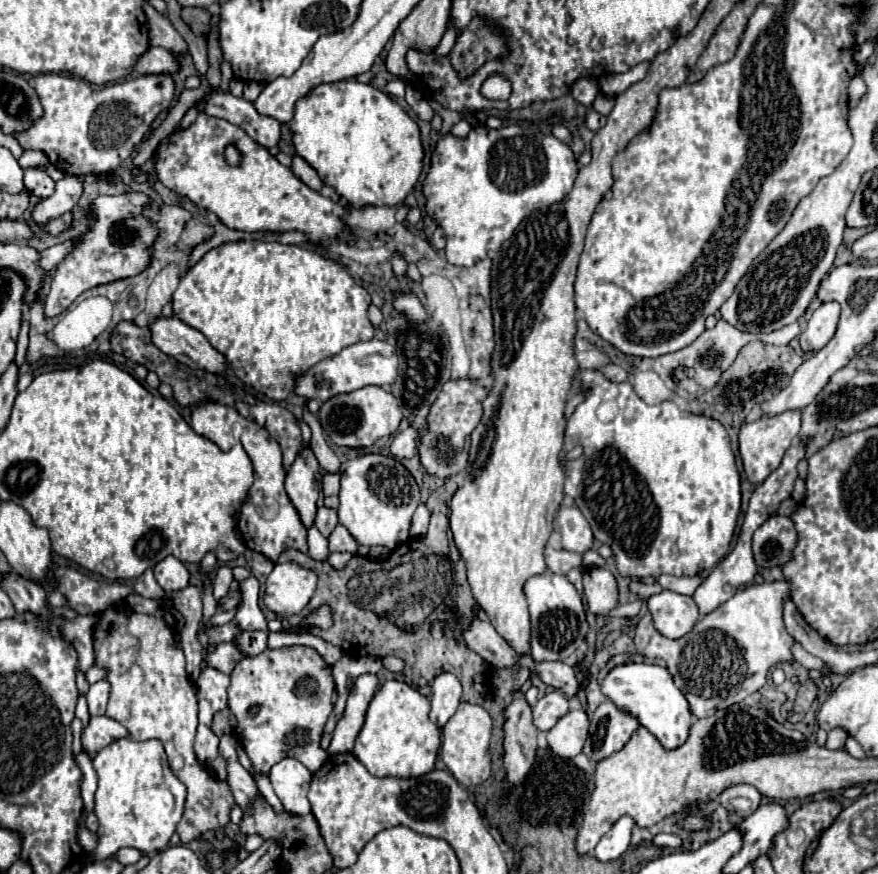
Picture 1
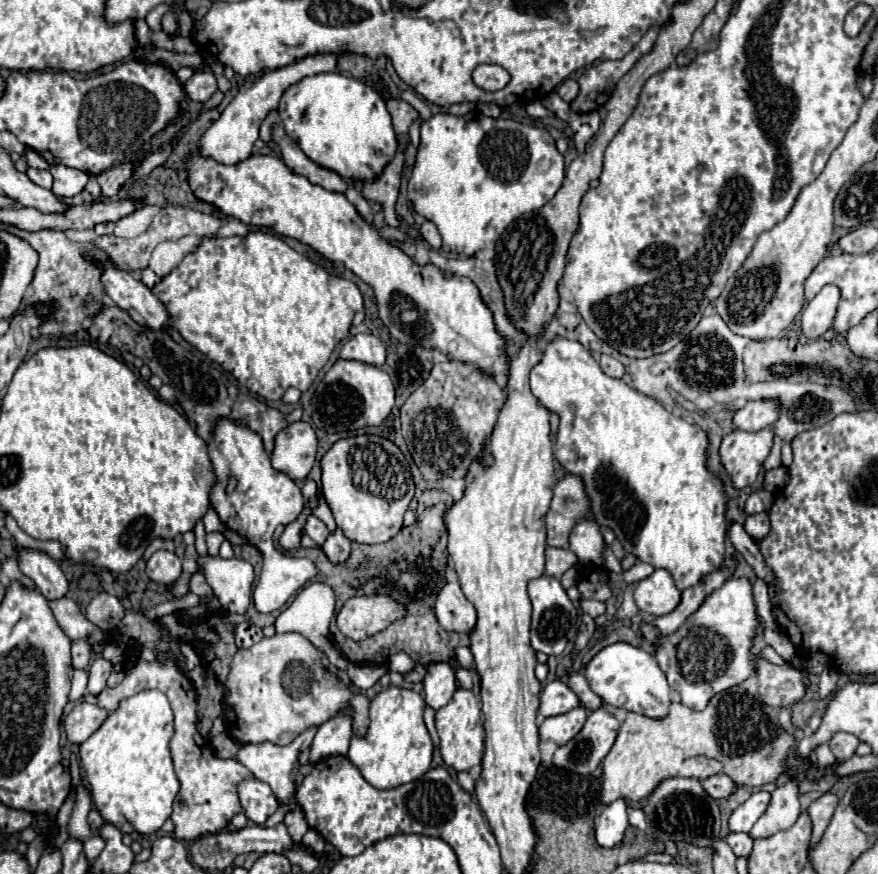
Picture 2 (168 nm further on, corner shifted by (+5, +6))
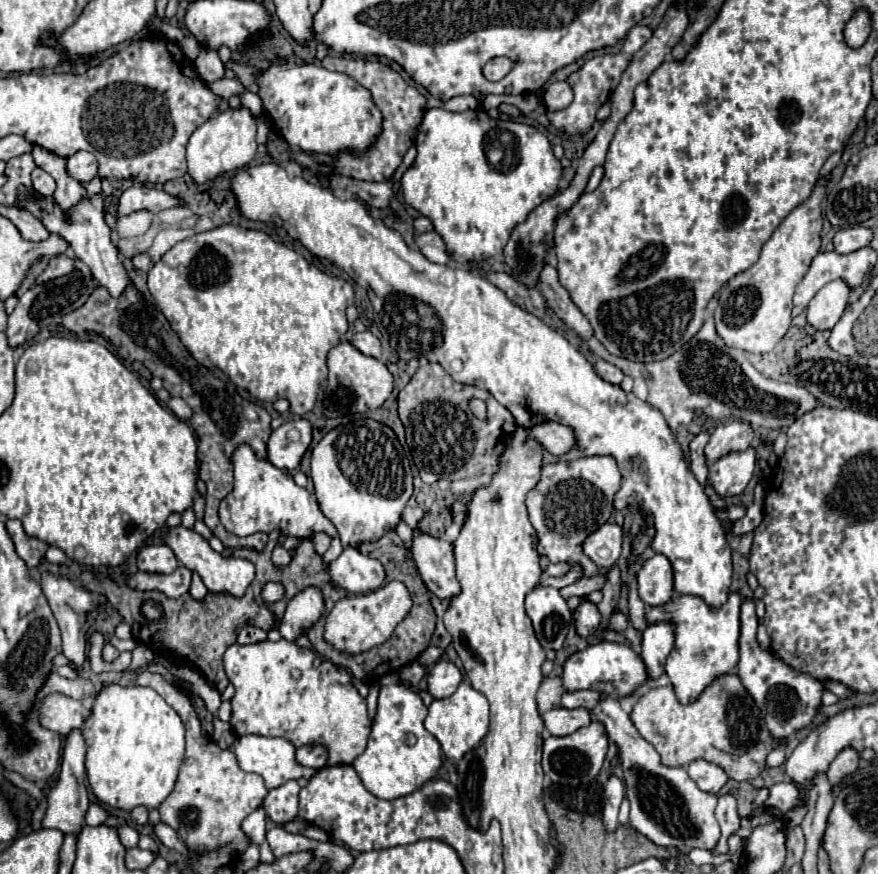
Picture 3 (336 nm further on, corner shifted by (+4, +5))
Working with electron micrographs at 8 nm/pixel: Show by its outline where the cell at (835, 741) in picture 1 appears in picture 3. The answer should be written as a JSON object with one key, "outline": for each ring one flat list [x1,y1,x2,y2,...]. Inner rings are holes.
{"outline":[[845,748,837,754,837,758,831,762,827,770,827,778,831,784,839,784,845,776,853,774,859,766,859,754,853,748]]}

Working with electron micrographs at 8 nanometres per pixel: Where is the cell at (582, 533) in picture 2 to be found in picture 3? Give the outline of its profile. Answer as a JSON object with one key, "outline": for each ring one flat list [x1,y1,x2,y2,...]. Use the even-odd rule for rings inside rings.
{"outline":[[607,522,583,542,583,550,601,570,607,570,617,564,621,556,621,544,623,544,621,526]]}

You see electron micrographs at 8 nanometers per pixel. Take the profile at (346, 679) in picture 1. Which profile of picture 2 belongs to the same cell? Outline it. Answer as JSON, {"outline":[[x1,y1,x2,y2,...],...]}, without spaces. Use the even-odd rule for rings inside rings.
{"outline":[[310,727,309,729,306,729,304,733,300,733,300,737,296,737,290,745,284,745,284,747,280,747,280,745,272,745,272,743,268,743,268,741,266,741,264,745,242,745,242,747,240,747,236,759,238,759,238,761,240,761,240,763,242,763,242,765,244,765,244,767,246,767,246,769,248,769,258,781,268,783,270,789,272,789,272,793,274,793,274,797,280,801,278,811,266,821,268,827,278,825,278,823,284,819,284,815,286,815,288,811,296,811,296,809,300,809,300,805,298,805,298,801,296,801,298,759,300,759,302,749,310,747,310,743,312,743,316,731,318,731,318,727]]}

